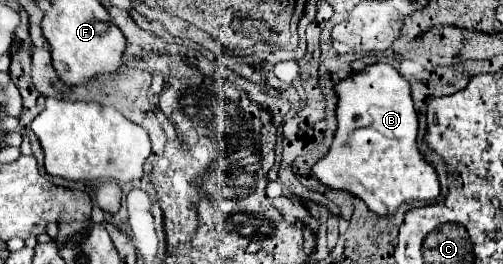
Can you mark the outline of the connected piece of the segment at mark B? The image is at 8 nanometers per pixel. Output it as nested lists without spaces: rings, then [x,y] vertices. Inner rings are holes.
[[[375,63],[369,65],[363,73],[355,73],[339,81],[335,85],[335,91],[339,95],[339,103],[337,103],[339,125],[327,157],[323,157],[313,167],[317,179],[331,189],[343,189],[357,195],[377,215],[391,215],[401,203],[407,201],[439,197],[439,189],[441,189],[439,177],[435,167],[423,157],[423,153],[417,147],[419,121],[413,109],[409,83],[399,75],[399,71],[387,63]]]

